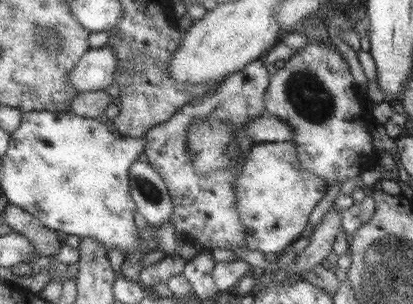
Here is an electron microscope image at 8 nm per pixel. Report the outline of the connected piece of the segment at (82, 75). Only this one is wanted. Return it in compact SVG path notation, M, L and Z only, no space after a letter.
M110 47L91 48L69 73L69 80L79 93L105 90L114 81L117 65L116 52Z

